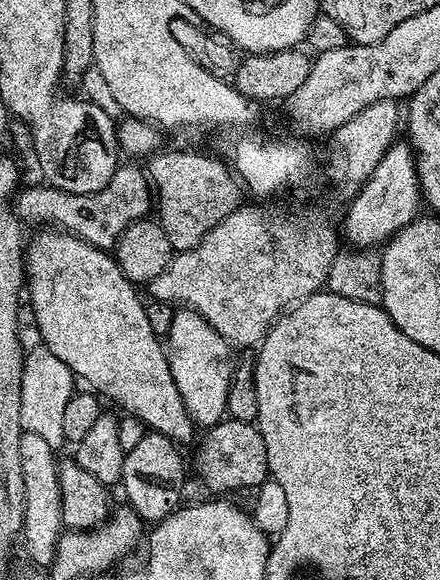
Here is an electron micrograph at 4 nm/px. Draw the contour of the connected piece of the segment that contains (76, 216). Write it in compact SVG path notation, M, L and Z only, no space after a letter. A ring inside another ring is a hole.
M118 166L112 173L112 181L96 193L68 193L59 187L41 186L23 186L17 192L16 214L21 222L57 225L65 234L74 235L102 251L110 251L118 244L127 225L147 218L152 211L152 183L141 166Z

